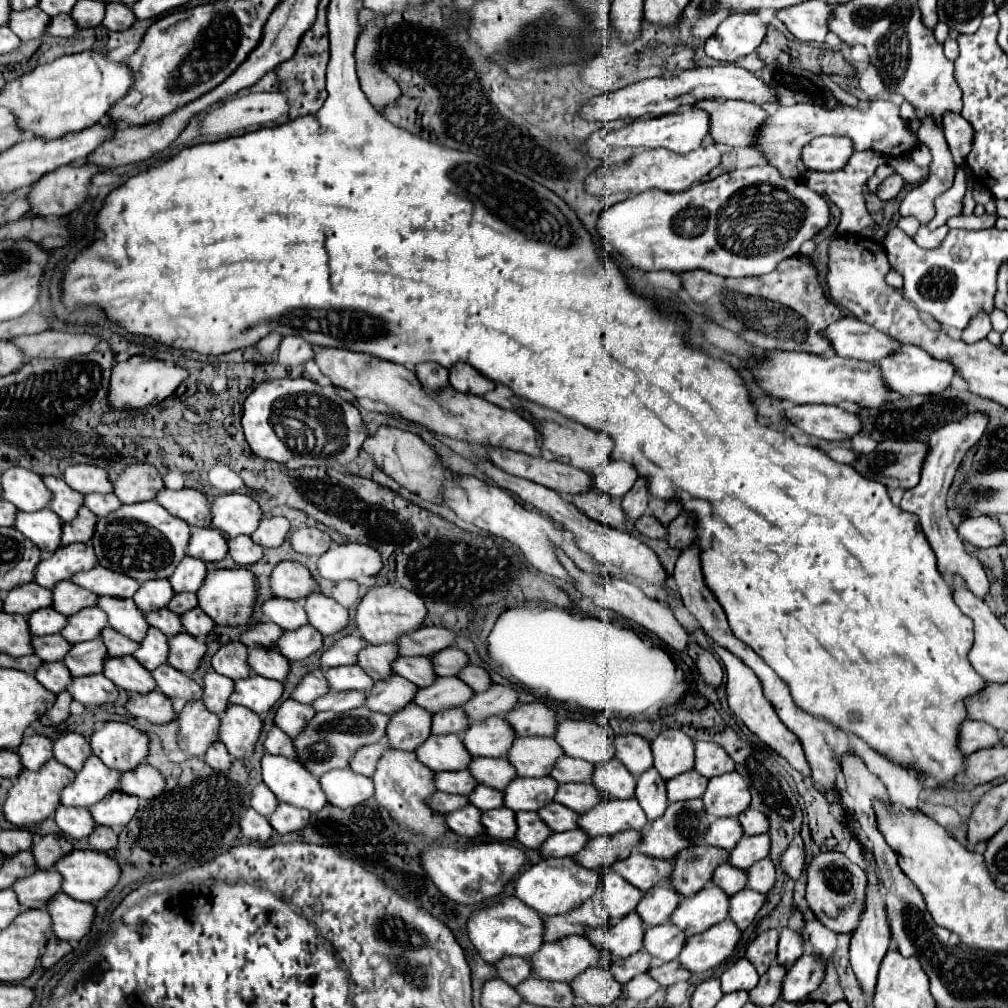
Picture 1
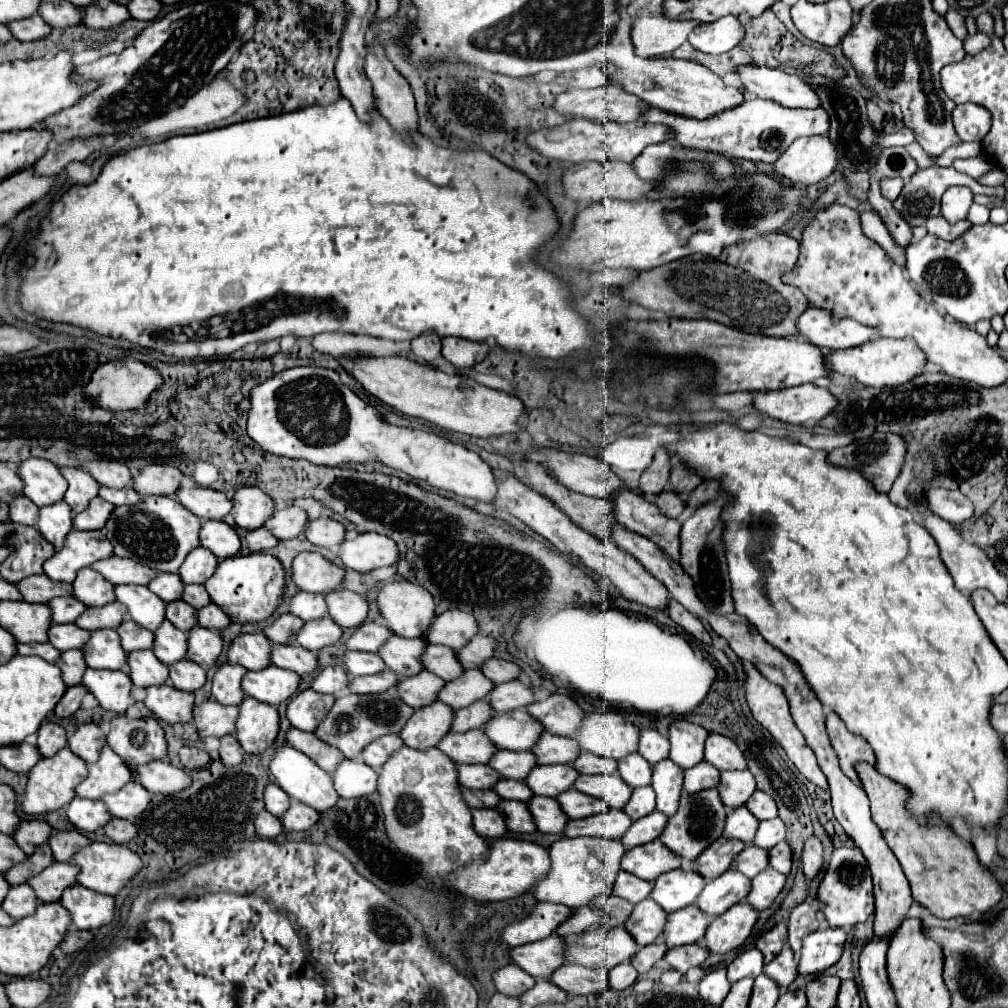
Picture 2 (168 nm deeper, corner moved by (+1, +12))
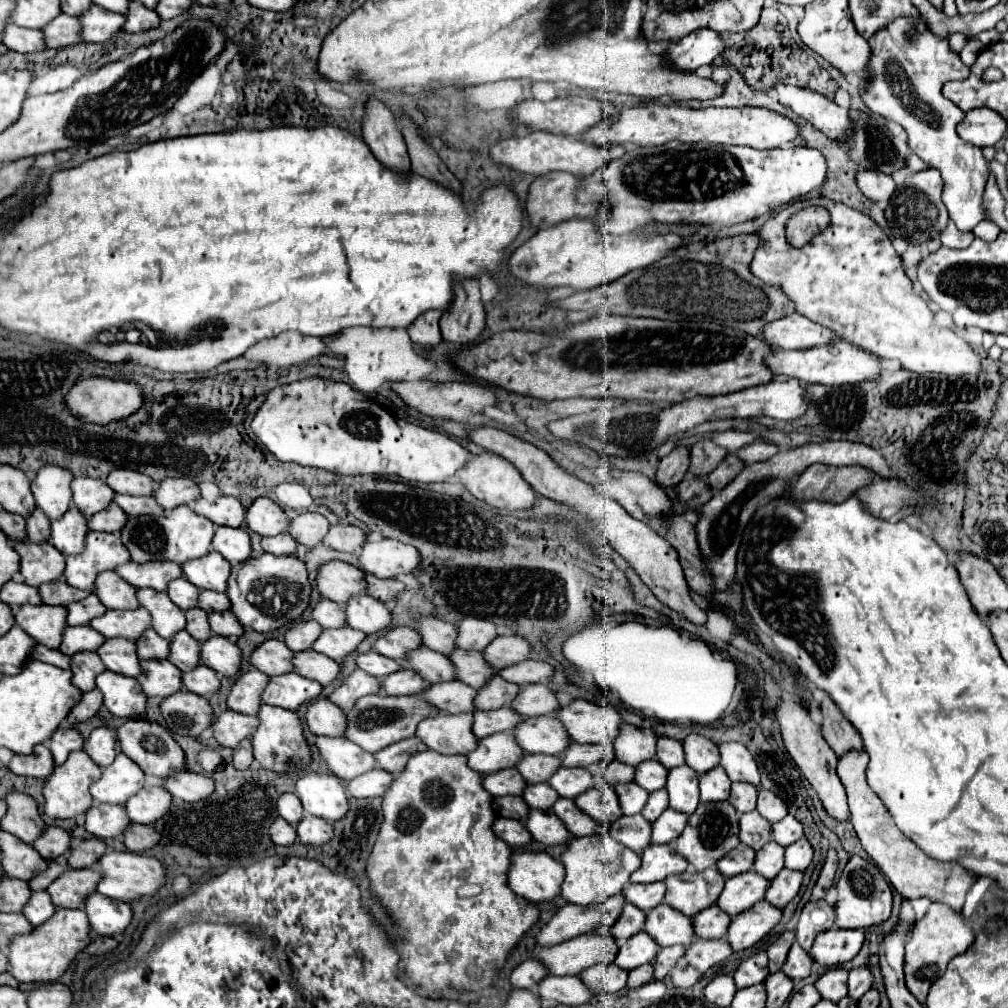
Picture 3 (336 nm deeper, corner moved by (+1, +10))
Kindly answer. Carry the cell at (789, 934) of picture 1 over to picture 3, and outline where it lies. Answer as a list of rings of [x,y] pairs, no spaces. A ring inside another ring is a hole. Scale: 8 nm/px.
[[[809,901],[799,915],[799,925],[797,925],[797,943],[809,951],[813,945],[813,939],[817,933],[827,931],[833,925],[835,913],[833,907],[829,907],[825,901]]]

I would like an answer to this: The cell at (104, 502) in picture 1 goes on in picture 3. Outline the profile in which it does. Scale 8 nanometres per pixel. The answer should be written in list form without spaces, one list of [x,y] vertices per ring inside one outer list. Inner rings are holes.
[[[119,495],[113,499],[127,515],[163,515],[165,511],[155,503],[153,497],[135,497],[135,495]]]

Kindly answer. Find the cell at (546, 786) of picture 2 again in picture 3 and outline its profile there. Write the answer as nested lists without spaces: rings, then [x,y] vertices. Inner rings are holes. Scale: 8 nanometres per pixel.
[[[559,767],[547,783],[559,793],[559,797],[573,799],[593,787],[593,775],[591,775],[591,771],[587,771],[583,767],[577,767],[577,769]]]

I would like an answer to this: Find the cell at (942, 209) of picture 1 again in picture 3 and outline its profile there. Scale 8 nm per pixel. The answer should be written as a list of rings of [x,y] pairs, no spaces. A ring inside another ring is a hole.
[[[897,19],[869,39],[871,45],[871,83],[861,89],[865,105],[883,115],[887,121],[899,123],[909,135],[909,147],[925,163],[941,171],[945,181],[943,203],[949,211],[949,219],[961,231],[971,231],[979,221],[985,219],[981,209],[981,195],[989,179],[989,167],[981,149],[963,143],[955,133],[955,125],[965,113],[949,99],[943,97],[941,87],[951,79],[965,79],[969,67],[963,65],[959,55],[951,51],[945,37],[935,35],[925,19]]]

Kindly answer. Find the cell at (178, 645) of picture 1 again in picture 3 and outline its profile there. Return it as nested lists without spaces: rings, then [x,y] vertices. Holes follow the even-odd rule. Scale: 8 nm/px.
[[[213,633],[205,643],[201,643],[201,663],[225,677],[233,677],[239,673],[241,651],[233,639]]]

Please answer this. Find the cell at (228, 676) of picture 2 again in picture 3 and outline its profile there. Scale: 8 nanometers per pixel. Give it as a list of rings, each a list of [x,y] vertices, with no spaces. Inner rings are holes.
[[[249,669],[241,673],[227,695],[227,707],[243,715],[257,715],[261,707],[259,695],[267,685],[267,679],[269,677],[257,669]]]

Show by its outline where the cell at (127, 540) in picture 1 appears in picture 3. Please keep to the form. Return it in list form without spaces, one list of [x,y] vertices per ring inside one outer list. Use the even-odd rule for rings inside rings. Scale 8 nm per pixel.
[[[179,505],[167,515],[153,515],[153,517],[129,517],[125,527],[121,529],[121,543],[131,553],[131,561],[147,563],[147,561],[173,561],[185,563],[189,559],[197,559],[211,551],[211,539],[215,533],[215,525],[207,519],[197,515],[187,505]]]

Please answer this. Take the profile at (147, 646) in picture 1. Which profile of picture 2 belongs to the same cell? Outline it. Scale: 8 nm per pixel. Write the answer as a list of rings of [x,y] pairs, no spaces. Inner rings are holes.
[[[163,621],[163,625],[155,631],[153,653],[165,665],[173,665],[173,663],[185,659],[185,655],[187,655],[187,633],[179,631],[169,621]]]

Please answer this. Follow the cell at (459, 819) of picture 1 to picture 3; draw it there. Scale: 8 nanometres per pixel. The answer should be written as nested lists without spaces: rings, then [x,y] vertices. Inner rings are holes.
[[[497,817],[493,821],[493,827],[495,835],[499,839],[503,839],[507,845],[511,847],[521,847],[525,843],[531,841],[531,835],[527,833],[527,829],[523,827],[521,821],[515,821],[515,819],[503,819],[503,817]]]

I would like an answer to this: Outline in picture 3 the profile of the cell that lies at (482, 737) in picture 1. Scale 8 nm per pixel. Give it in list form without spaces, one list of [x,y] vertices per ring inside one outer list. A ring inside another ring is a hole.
[[[541,715],[523,719],[513,731],[515,741],[525,753],[545,753],[545,755],[561,755],[569,745],[569,737],[559,719]]]

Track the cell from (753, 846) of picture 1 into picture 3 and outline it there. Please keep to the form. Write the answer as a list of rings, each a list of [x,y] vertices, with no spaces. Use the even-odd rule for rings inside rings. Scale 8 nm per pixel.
[[[787,815],[781,821],[777,821],[771,829],[773,829],[771,831],[773,841],[783,845],[783,847],[787,847],[787,845],[791,845],[791,843],[795,843],[797,839],[803,837],[803,825],[795,817],[791,817],[791,815]]]

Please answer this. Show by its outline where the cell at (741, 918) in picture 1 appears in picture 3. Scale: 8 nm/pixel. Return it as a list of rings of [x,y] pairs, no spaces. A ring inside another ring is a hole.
[[[783,869],[779,871],[779,875],[775,879],[771,879],[771,887],[767,889],[765,899],[773,905],[783,909],[799,891],[803,881],[803,873],[801,871],[791,871],[791,869]]]

